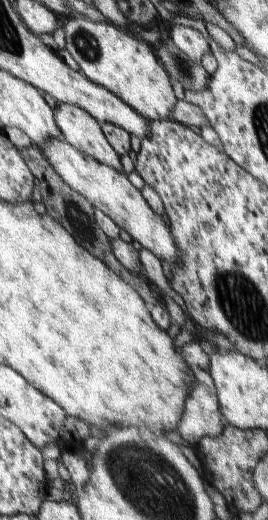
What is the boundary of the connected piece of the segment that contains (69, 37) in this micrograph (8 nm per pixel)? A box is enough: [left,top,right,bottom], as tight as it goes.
[62,16,178,122]

